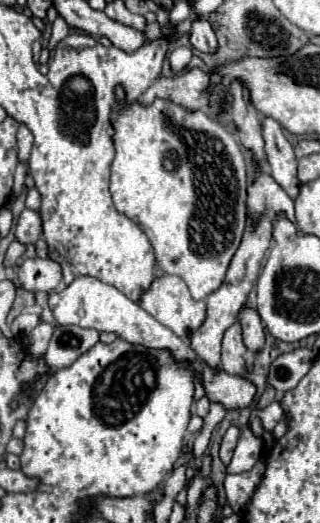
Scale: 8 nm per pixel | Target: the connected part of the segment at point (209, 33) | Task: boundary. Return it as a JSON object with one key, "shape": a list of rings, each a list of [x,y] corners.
{"shape":[[[198,17],[198,21],[194,21],[194,25],[190,29],[190,43],[200,53],[218,51],[218,41],[214,37],[214,29],[210,29],[210,23],[202,17]]]}

